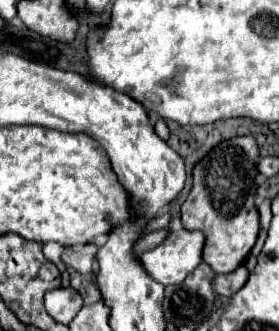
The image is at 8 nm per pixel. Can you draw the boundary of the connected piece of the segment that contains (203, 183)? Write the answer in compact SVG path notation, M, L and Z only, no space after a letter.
M251 135L235 137L217 145L193 169L193 189L181 205L181 223L185 229L199 229L205 235L203 261L215 273L231 273L245 263L259 233L259 213L251 189L255 161L259 159L257 143Z

